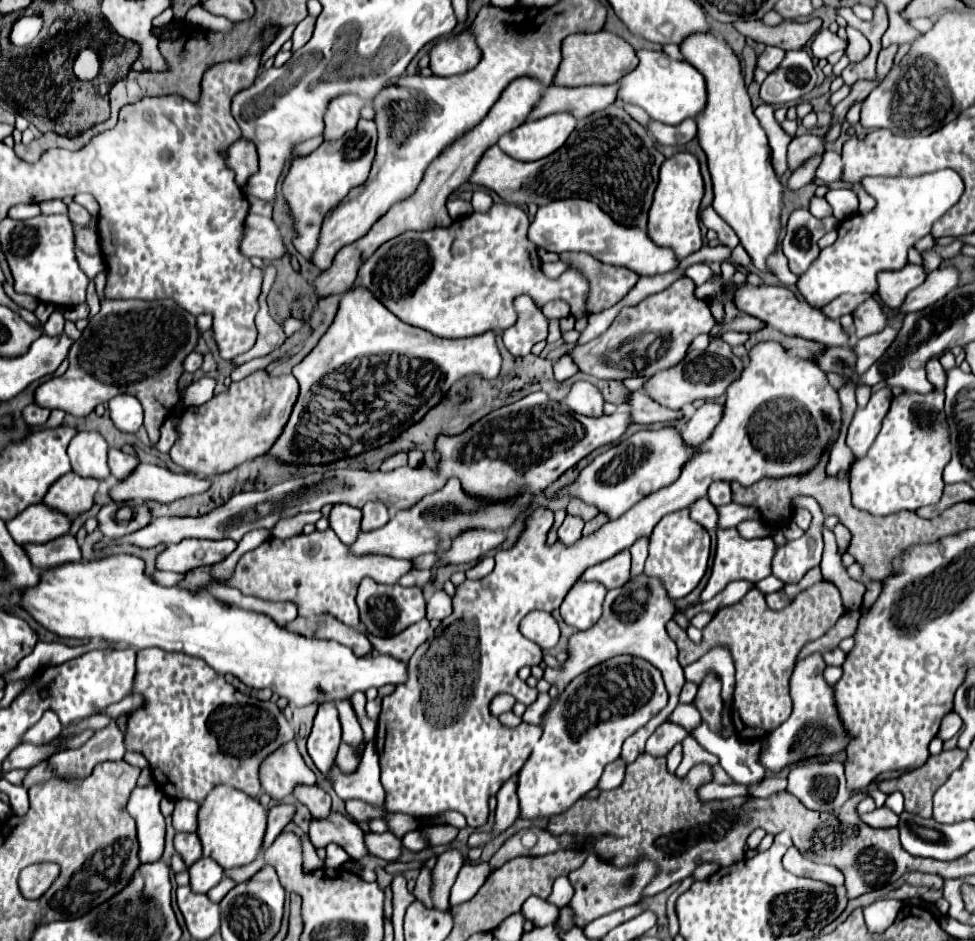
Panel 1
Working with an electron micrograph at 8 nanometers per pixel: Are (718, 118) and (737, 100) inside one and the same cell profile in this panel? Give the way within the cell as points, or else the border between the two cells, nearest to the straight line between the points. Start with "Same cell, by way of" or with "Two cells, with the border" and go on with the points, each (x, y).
Same cell, by way of (737, 116)

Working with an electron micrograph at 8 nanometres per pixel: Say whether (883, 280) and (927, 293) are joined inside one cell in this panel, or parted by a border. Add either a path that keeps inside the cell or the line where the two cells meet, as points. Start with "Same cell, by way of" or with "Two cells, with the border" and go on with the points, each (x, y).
Two cells, with the border (897, 309), (903, 307), (904, 300), (907, 299), (908, 294), (912, 290), (914, 290), (914, 288), (920, 287), (920, 284), (924, 283), (927, 273)

